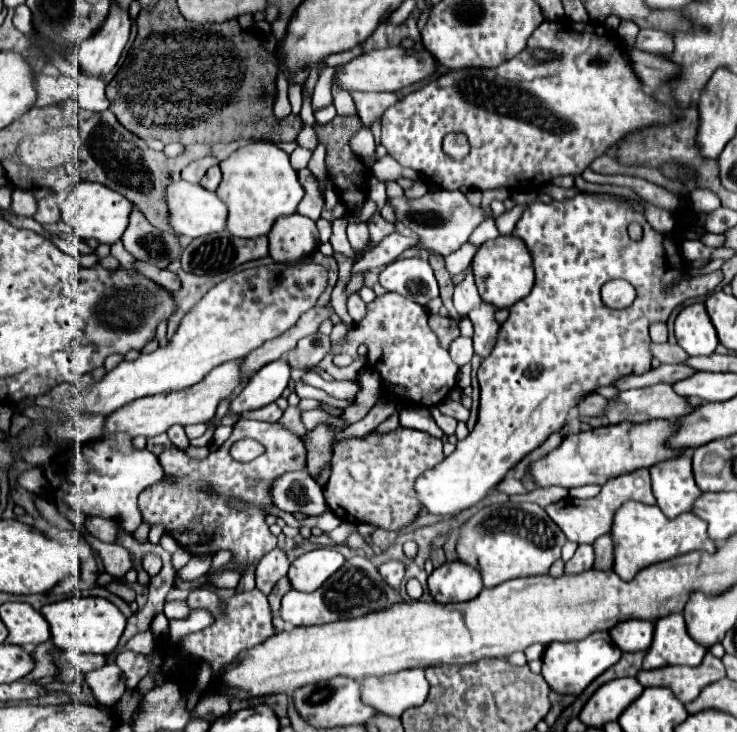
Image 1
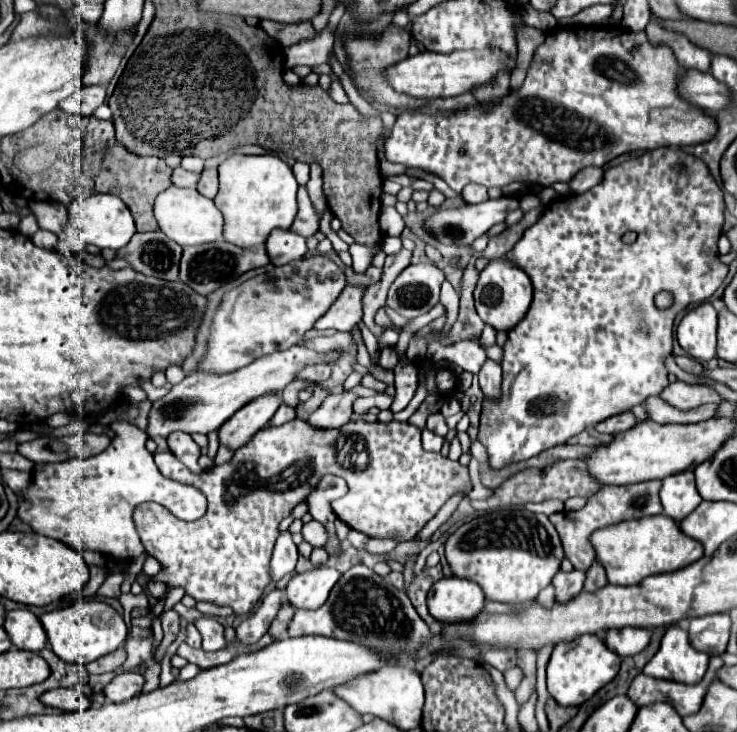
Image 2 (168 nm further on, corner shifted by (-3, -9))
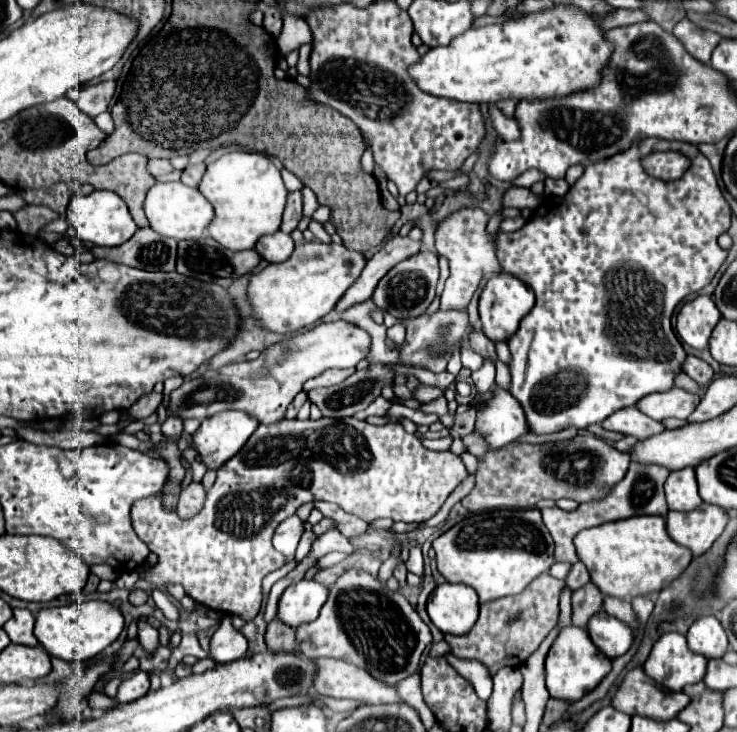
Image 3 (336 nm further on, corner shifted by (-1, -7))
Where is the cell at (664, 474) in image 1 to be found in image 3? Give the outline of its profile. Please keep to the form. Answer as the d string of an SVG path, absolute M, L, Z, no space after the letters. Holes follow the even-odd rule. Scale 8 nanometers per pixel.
M691 467L673 471L665 481L665 497L671 511L693 511L701 505L695 471Z

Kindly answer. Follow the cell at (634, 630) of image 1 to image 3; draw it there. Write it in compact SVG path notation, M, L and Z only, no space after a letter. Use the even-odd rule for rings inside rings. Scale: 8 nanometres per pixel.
M601 611L589 619L587 633L593 643L611 659L625 655L633 645L633 629L617 617Z

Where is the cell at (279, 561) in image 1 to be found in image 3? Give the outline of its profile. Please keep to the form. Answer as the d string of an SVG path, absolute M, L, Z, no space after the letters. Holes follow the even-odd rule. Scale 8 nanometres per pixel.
M297 515L287 517L287 519L275 529L275 535L273 535L273 547L275 547L275 551L283 553L289 561L293 561L297 543L299 543L299 539L301 539L301 533L303 533L303 521L301 521Z

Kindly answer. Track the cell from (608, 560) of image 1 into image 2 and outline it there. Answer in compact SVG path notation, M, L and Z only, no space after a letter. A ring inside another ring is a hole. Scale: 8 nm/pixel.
M593 563L591 567L589 567L589 571L587 571L587 579L585 579L585 591L589 591L589 593L593 593L593 591L599 591L601 587L605 587L607 585L607 577L605 577L605 571L603 571L603 567L601 567L601 563Z

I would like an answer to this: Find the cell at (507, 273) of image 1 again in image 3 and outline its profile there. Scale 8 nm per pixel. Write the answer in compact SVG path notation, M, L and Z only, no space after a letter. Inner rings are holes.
M503 271L493 275L479 297L479 317L483 323L483 333L495 343L507 341L519 329L521 319L533 309L533 305L535 305L535 293L523 281Z

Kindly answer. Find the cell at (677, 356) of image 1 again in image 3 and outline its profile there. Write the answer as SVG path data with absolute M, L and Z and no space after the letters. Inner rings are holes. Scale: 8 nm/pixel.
M687 355L683 367L681 367L693 381L697 381L701 387L709 385L711 379L713 379L713 369L699 357L693 357L693 355Z

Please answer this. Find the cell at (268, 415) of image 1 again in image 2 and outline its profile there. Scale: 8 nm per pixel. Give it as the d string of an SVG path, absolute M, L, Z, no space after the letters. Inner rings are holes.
M281 403L281 407L277 409L277 413L271 419L271 425L283 425L283 423L293 421L293 419L295 419L295 407Z

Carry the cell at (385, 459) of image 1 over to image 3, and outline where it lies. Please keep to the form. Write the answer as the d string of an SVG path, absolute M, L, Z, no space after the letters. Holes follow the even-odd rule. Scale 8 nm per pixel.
M355 417L345 419L281 419L273 425L259 425L249 437L243 449L233 455L223 467L219 467L217 481L207 491L203 509L191 519L181 519L177 507L167 509L163 503L165 487L151 497L139 499L131 507L133 529L139 539L149 547L151 553L159 557L155 567L137 569L139 579L153 583L157 589L165 589L165 583L183 585L185 593L197 603L237 615L243 621L255 619L263 599L263 577L285 565L285 557L275 553L271 537L275 527L293 515L305 503L305 487L311 491L313 501L325 499L337 503L343 511L371 523L379 517L389 517L403 523L421 523L431 519L449 493L467 477L463 461L449 451L429 451L421 445L419 437L407 433L401 423L387 423L383 427L369 425Z

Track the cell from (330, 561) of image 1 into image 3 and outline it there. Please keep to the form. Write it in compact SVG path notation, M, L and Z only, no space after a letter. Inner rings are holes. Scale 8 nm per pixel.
M301 579L289 585L279 599L277 619L291 627L317 619L321 607L327 601L327 593L329 589L315 579Z

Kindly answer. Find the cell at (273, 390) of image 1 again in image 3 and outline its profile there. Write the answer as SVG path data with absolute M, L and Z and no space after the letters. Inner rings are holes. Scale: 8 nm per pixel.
M225 411L205 419L193 437L193 445L203 457L207 469L219 469L237 453L257 429L257 421L249 413Z

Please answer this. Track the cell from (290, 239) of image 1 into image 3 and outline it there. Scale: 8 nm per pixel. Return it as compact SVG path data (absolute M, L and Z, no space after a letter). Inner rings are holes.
M281 231L273 235L263 235L257 241L255 251L269 263L281 263L293 253L293 239L291 235L285 235Z

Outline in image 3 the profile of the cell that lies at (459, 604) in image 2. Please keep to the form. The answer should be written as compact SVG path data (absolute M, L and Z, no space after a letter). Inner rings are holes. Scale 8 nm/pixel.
M443 583L427 599L431 623L443 633L461 635L469 631L479 615L479 597L463 583Z

